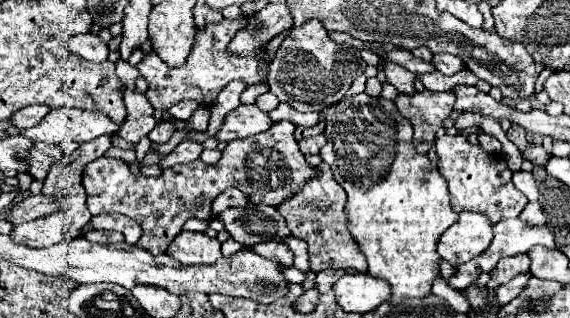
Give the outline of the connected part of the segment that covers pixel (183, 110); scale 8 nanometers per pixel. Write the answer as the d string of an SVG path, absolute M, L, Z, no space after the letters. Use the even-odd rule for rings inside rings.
M182 102L182 104L176 104L174 108L170 108L170 116L178 118L178 120L188 120L188 118L194 114L194 110L196 110L198 106L200 106L200 104L196 104L196 102Z

